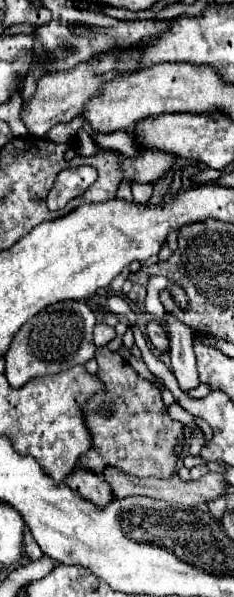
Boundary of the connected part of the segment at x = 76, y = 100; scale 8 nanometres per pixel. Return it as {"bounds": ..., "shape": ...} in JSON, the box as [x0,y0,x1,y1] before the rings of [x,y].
{"bounds":[21,56,123,136],"shape":[[[95,56],[87,62],[81,62],[73,70],[55,72],[55,74],[47,74],[47,76],[39,78],[35,96],[21,110],[21,120],[33,136],[45,136],[49,132],[49,128],[53,128],[55,124],[71,122],[83,110],[83,104],[87,104],[87,100],[97,92],[99,84],[103,84],[103,82],[115,78],[115,76],[123,76],[123,74],[117,74],[117,72],[109,72],[107,76],[99,76],[99,74],[95,74],[97,64],[99,64],[99,56]]]}

